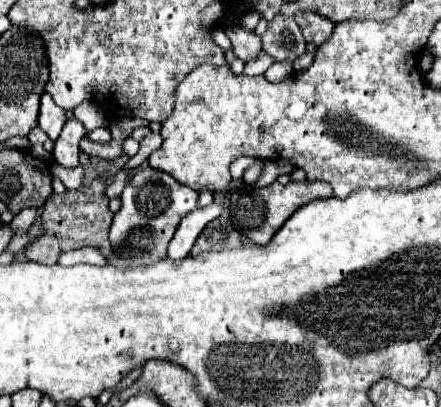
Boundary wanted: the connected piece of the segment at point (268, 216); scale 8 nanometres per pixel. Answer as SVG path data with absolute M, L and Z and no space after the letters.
M273 182L265 188L253 188L253 186L245 186L239 190L231 192L231 224L237 232L241 232L243 236L247 236L251 242L265 246L271 236L285 224L285 220L299 210L301 206L313 202L313 200L321 200L321 198L329 198L333 196L331 186L327 182L289 182L289 184L279 184Z

